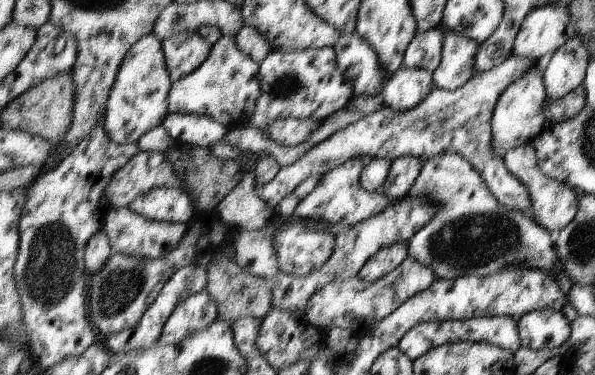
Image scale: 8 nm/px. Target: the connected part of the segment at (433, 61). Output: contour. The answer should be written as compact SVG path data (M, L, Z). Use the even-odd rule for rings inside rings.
M439 27L418 32L403 59L403 67L426 69L434 73L441 64L444 33Z

